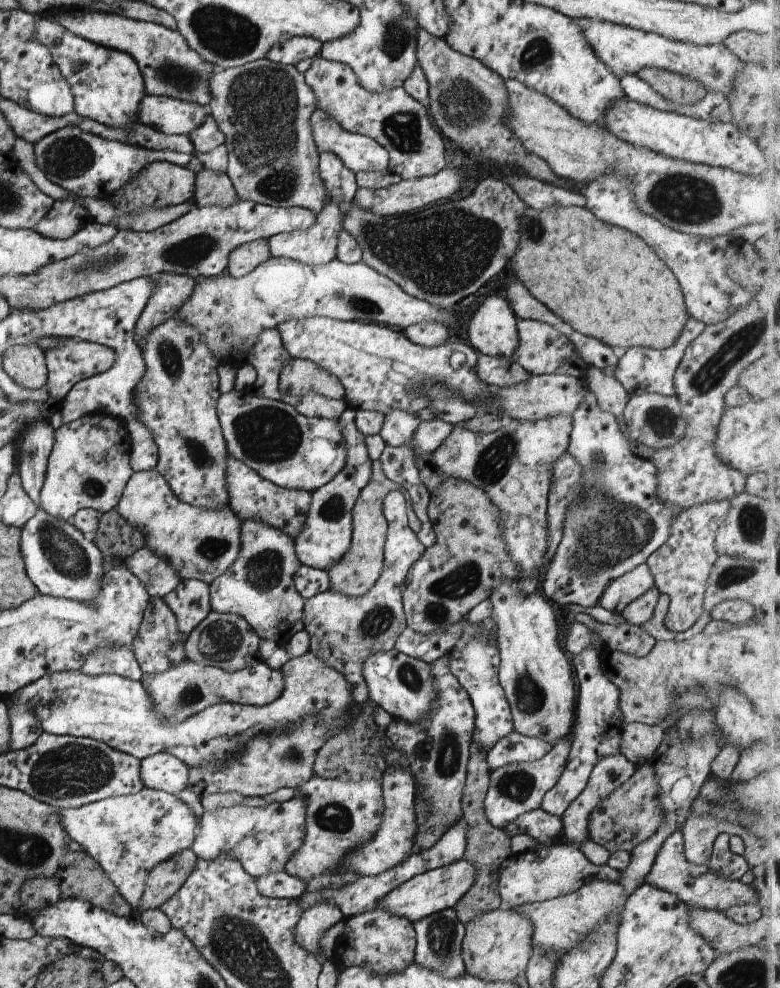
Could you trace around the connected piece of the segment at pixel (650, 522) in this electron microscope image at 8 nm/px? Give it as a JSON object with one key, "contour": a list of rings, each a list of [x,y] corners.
{"contour":[[[586,390],[580,404],[571,414],[572,431],[566,452],[581,467],[580,485],[582,501],[571,505],[564,516],[563,533],[557,543],[555,552],[546,564],[539,580],[539,592],[555,604],[577,604],[589,608],[597,604],[603,589],[622,574],[629,572],[663,544],[669,536],[672,516],[681,509],[660,503],[655,494],[656,468],[648,459],[638,457],[631,452],[625,434],[618,427],[616,417],[610,412],[602,411],[596,396]]]}

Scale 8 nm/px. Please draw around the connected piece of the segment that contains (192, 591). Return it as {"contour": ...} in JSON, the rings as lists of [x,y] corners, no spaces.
{"contour":[[[181,579],[161,600],[174,614],[179,638],[183,642],[211,609],[208,584],[199,579]]]}

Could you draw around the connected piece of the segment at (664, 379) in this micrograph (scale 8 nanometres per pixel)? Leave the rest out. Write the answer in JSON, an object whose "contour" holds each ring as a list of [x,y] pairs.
{"contour":[[[688,317],[679,336],[673,341],[671,346],[663,350],[653,350],[653,348],[629,348],[621,358],[617,360],[617,364],[613,370],[613,377],[623,386],[623,389],[629,394],[637,387],[644,389],[647,393],[657,394],[673,394],[673,375],[685,348],[689,343],[701,334],[704,324],[698,320]]]}

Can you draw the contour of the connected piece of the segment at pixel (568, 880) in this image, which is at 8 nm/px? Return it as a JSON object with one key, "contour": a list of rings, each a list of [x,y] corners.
{"contour":[[[573,844],[538,846],[532,851],[511,855],[501,874],[498,876],[496,895],[500,902],[499,909],[514,909],[527,903],[540,903],[554,899],[581,888],[593,879],[617,883],[620,871],[610,866],[595,866],[591,864],[581,851]]]}

